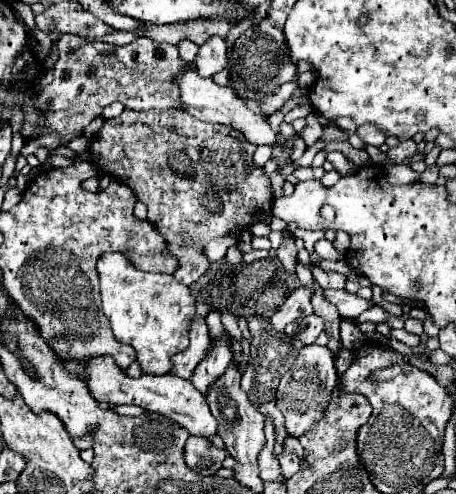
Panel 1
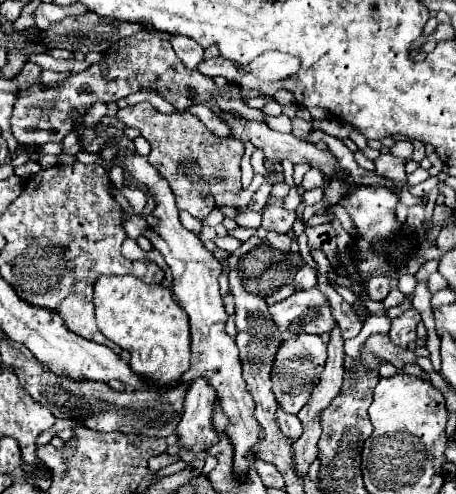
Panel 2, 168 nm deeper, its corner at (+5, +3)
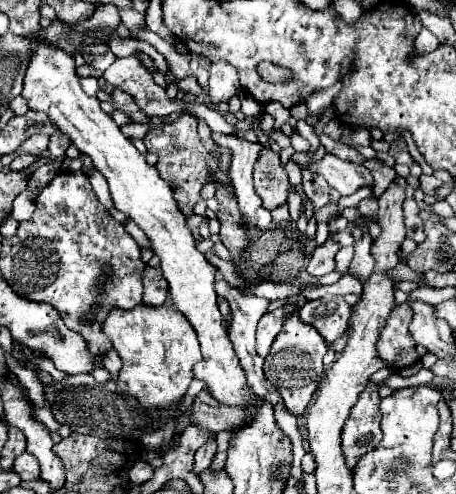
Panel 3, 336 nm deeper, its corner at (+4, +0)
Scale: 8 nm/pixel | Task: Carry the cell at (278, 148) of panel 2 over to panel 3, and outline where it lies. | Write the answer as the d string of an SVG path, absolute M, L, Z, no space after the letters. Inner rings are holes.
M296 152L294 160L300 166L308 166L312 172L322 174L330 188L338 190L342 196L350 196L362 186L374 186L374 178L366 166L344 162L334 154L326 154L320 162L314 162L312 154Z

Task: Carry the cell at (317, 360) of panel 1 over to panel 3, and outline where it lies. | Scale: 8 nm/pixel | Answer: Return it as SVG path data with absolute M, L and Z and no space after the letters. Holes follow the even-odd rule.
M284 304L284 312L286 312L286 320L284 326L280 330L280 334L274 338L274 344L270 346L270 354L264 360L264 376L276 386L278 394L284 400L284 406L300 416L308 402L312 400L314 390L320 384L320 376L322 376L322 358L328 350L324 338L318 334L318 330L314 330L312 326L308 326L306 322L300 320L298 312L300 306L298 304Z

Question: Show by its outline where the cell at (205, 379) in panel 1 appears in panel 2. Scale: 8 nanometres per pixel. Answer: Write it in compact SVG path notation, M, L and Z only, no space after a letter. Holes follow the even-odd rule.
M205 377L189 383L185 395L185 411L177 425L181 447L189 447L193 451L207 451L207 447L217 443L217 435L211 425L213 403L215 389Z

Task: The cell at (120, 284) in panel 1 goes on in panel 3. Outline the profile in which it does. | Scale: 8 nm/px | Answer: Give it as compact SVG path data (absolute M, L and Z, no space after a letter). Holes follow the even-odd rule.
M138 304L132 310L114 308L102 324L104 334L112 340L122 368L118 372L116 386L132 394L144 408L168 410L178 406L194 378L192 368L200 360L200 346L186 316L172 306L146 306Z

